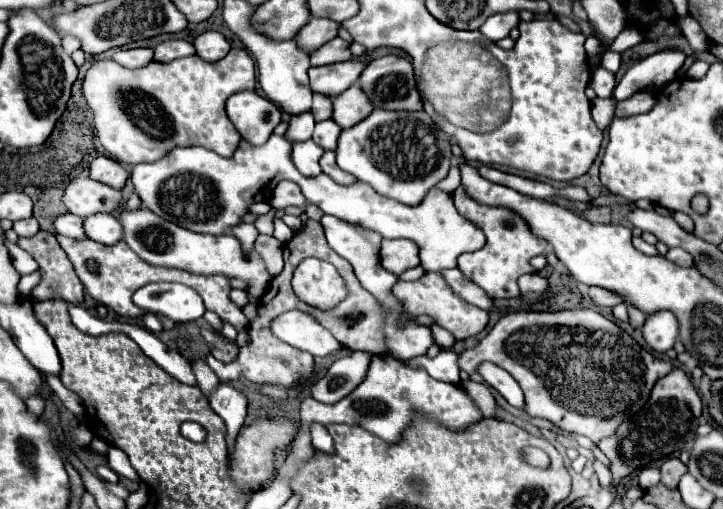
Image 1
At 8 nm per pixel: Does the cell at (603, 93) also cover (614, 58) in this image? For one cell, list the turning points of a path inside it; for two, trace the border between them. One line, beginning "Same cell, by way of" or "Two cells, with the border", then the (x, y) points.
Two cells, with the border (600, 66), (606, 69), (606, 71), (615, 74)

